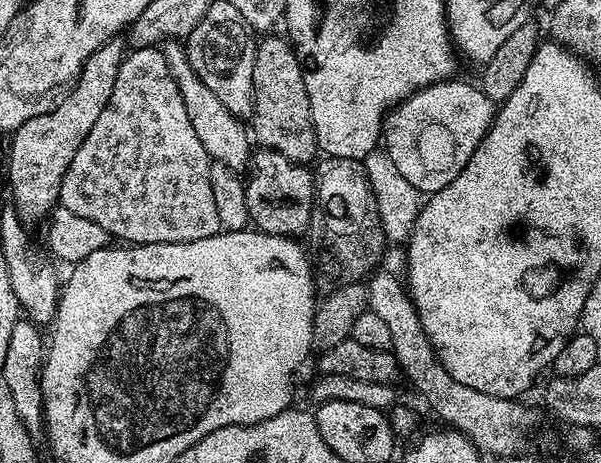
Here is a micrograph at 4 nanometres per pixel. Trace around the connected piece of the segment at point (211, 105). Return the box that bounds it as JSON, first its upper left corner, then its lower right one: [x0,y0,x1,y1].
[161,39,253,173]

